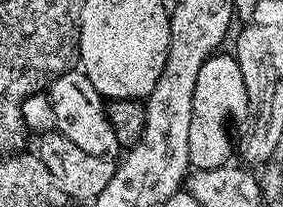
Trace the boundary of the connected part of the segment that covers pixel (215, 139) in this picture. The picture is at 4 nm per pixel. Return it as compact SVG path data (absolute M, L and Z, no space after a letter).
M214 53L199 69L199 81L195 85L195 97L191 109L191 141L189 161L196 170L206 171L224 167L230 162L229 154L235 147L229 144L229 118L240 116L247 108L247 91L243 85L243 73L232 54Z

